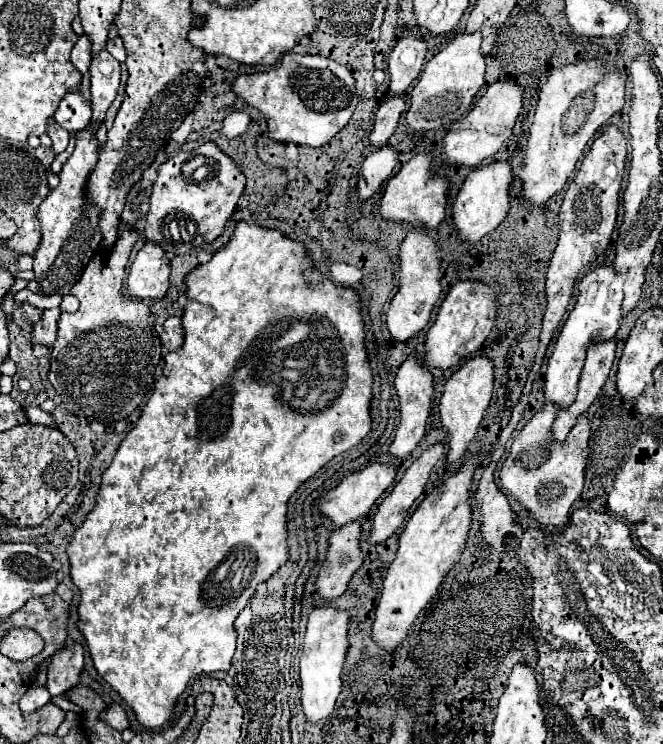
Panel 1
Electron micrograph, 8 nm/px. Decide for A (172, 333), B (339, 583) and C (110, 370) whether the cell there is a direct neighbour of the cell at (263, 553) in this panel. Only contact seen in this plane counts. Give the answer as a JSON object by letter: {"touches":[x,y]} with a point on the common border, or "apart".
{"A":{"touches":[183,335]},"B":"apart","C":{"touches":[158,368]}}

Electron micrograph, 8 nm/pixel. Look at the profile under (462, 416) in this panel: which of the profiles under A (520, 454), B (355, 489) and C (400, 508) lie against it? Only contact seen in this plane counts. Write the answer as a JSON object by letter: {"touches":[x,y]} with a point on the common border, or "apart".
{"A":"apart","B":"apart","C":{"touches":[445,451]}}

